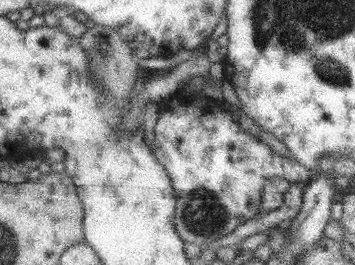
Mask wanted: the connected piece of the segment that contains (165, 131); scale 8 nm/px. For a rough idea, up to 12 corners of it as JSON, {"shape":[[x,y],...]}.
{"shape":[[217,95],[160,103],[150,147],[176,223],[205,248],[256,219],[267,183],[311,169]]}

